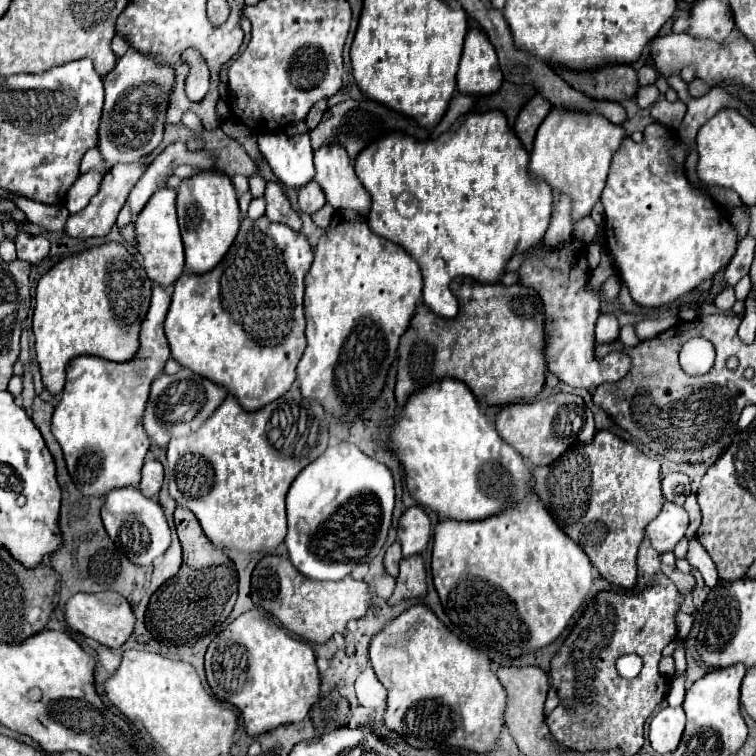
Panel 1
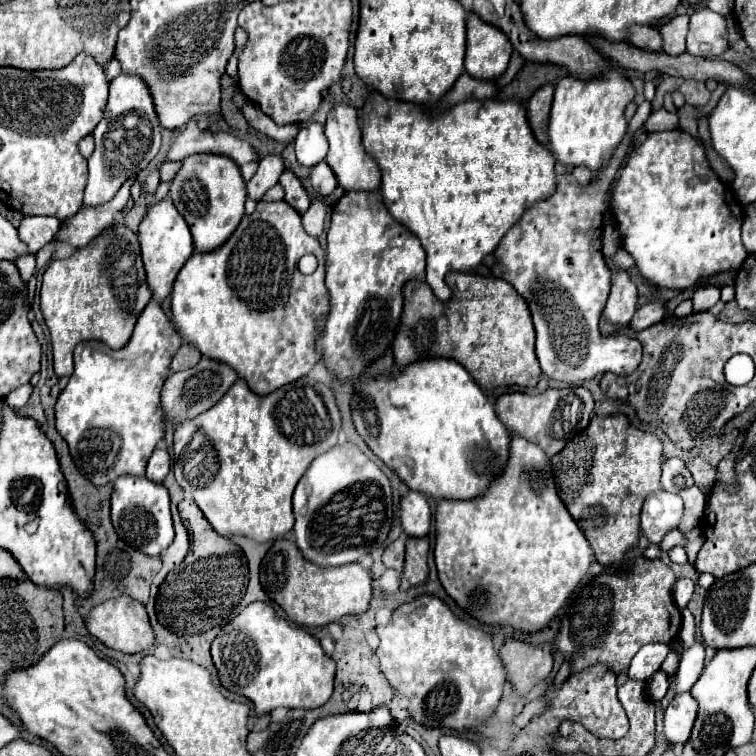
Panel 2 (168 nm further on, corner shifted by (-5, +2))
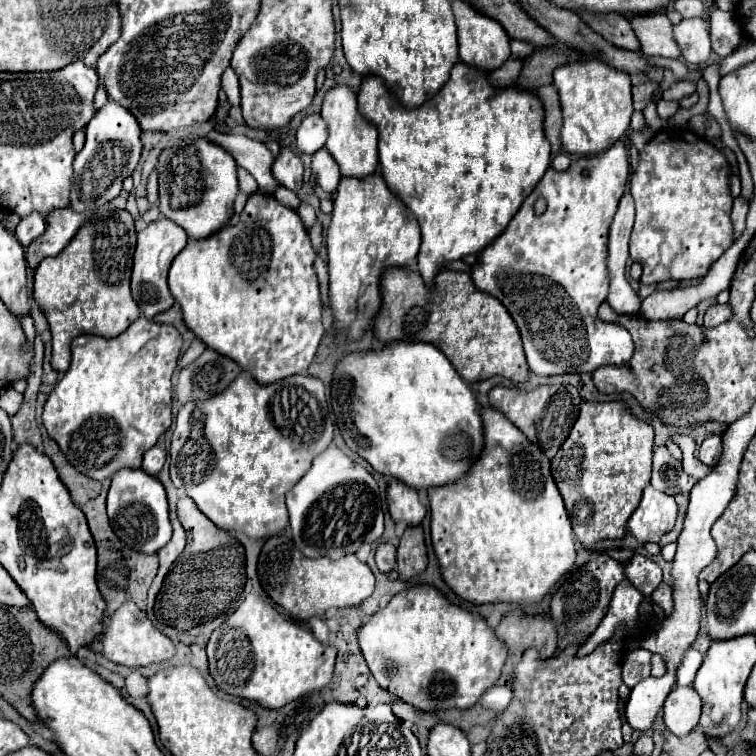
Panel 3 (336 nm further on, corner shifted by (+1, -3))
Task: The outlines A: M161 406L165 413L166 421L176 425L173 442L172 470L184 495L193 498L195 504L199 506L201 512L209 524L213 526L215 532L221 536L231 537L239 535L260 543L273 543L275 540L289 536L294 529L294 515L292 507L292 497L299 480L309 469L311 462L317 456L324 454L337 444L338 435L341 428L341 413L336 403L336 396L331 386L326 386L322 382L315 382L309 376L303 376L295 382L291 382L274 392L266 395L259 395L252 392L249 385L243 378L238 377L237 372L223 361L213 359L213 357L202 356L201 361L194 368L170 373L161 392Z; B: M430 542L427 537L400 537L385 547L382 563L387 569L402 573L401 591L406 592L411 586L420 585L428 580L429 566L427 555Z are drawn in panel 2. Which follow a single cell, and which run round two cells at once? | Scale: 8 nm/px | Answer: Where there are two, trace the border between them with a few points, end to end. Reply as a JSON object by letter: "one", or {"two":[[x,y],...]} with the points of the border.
{"A":{"two":[[238,377],[212,406],[190,419],[184,419],[176,425]]},"B":{"two":[[408,537],[405,540],[402,572]]}}

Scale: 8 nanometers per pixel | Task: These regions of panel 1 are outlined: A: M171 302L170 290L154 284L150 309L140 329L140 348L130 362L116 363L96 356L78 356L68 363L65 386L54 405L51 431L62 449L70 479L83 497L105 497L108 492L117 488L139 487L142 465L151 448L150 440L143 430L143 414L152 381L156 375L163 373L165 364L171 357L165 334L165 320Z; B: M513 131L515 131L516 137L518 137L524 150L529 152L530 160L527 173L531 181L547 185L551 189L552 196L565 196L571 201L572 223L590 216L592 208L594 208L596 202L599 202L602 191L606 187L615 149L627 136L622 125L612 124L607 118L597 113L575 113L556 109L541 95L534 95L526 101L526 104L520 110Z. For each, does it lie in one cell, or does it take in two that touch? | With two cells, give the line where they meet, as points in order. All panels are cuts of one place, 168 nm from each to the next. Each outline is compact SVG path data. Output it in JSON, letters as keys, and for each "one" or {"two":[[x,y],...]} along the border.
{"A":"one","B":{"two":[[552,106],[536,130],[530,153]]}}

